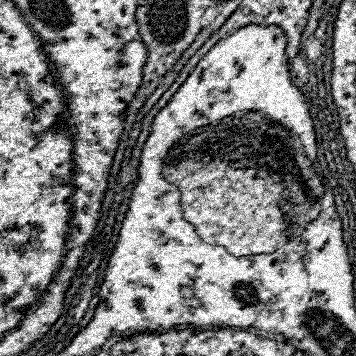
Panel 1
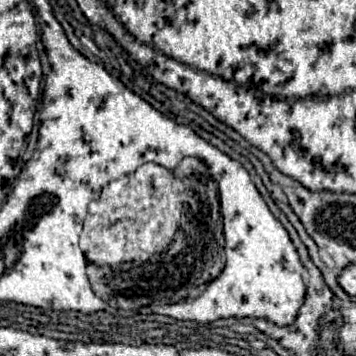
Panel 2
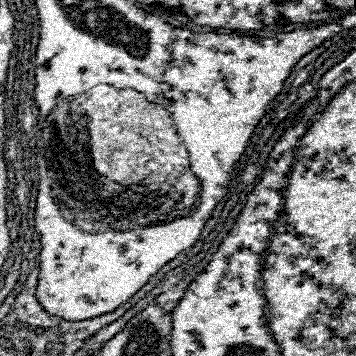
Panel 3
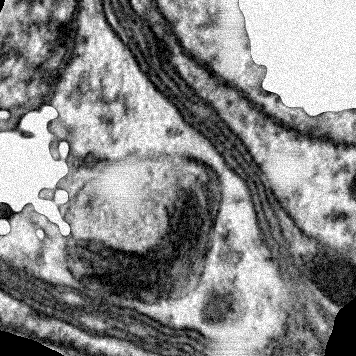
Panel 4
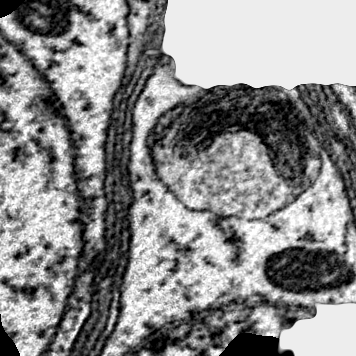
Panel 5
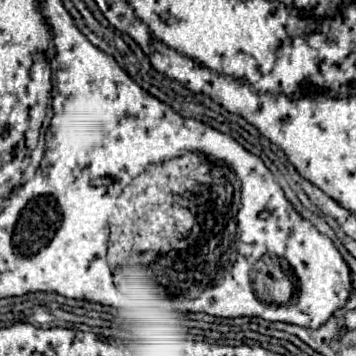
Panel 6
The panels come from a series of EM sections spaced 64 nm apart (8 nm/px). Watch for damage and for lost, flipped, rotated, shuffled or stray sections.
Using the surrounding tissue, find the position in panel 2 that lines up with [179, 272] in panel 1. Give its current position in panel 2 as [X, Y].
[89, 146]

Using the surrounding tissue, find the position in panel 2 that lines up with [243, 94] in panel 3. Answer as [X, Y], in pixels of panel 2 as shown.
[101, 102]

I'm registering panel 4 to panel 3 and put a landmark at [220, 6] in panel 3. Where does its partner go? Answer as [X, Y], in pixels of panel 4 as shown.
[31, 79]

